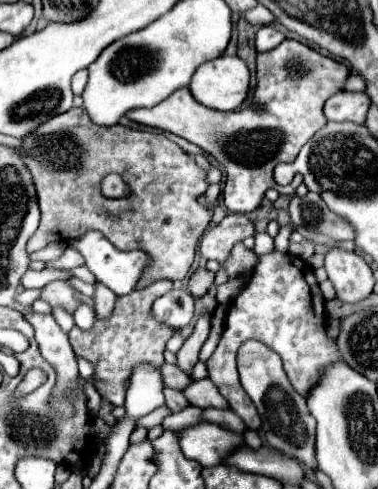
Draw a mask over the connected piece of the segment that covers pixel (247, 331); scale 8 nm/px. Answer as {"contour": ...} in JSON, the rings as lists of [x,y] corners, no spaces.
{"contour":[[[278,249],[258,257],[250,281],[228,307],[222,339],[212,357],[206,361],[208,379],[220,389],[222,397],[230,403],[230,409],[238,417],[242,417],[248,429],[260,429],[260,417],[238,379],[236,371],[238,347],[248,339],[256,339],[274,349],[282,357],[284,371],[292,387],[300,395],[306,395],[316,383],[320,369],[332,361],[340,361],[336,341],[326,337],[324,319],[326,319],[324,297],[318,289],[310,265],[306,265],[300,257],[292,253],[282,253]]]}

